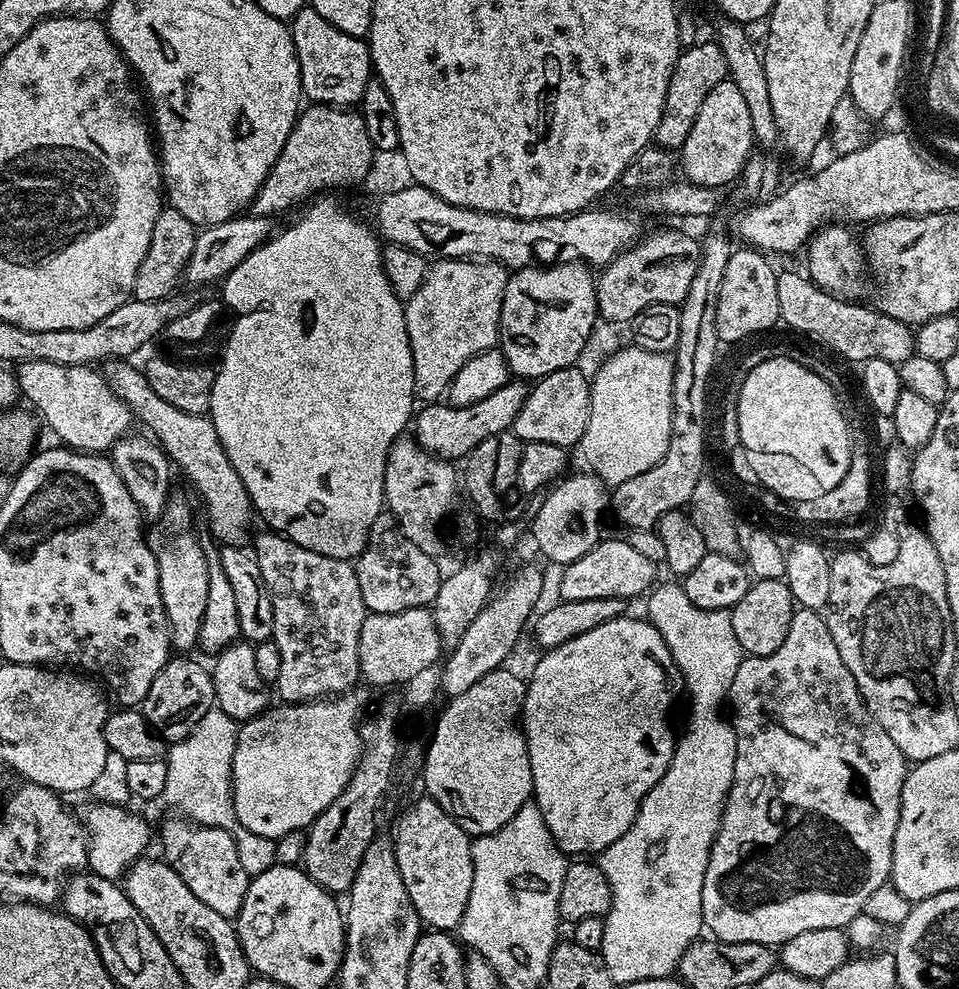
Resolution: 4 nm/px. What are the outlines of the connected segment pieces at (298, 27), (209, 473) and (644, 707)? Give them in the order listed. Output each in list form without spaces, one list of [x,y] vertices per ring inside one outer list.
[[[310,6],[301,8],[299,14],[292,17],[290,27],[298,58],[301,93],[309,101],[330,104],[333,108],[359,105],[369,80],[374,76],[367,39],[342,34],[338,26],[330,26],[330,22]]]
[[[127,359],[107,361],[102,371],[110,390],[114,390],[114,394],[118,394],[122,402],[126,402],[133,417],[149,428],[147,431],[158,441],[169,461],[179,471],[181,468],[185,478],[196,487],[204,499],[208,520],[212,523],[212,532],[220,539],[219,543],[230,546],[247,545],[250,540],[248,527],[252,524],[252,516],[254,520],[252,500],[248,497],[242,478],[238,478],[238,470],[230,466],[230,458],[226,458],[226,450],[222,450],[222,442],[218,442],[218,430],[214,430],[211,416],[186,414],[178,410],[178,406],[170,406],[170,402],[158,398],[143,371],[139,367],[135,368]]]
[[[628,615],[615,616],[610,622],[602,622],[602,626],[594,626],[594,630],[586,630],[586,634],[578,634],[578,638],[570,638],[570,642],[562,642],[562,646],[547,649],[543,653],[544,657],[533,666],[532,677],[527,677],[526,680],[522,727],[530,754],[532,795],[536,807],[542,810],[546,818],[546,826],[554,842],[565,854],[599,854],[611,843],[618,841],[634,822],[641,800],[660,781],[662,774],[666,774],[676,749],[678,736],[677,733],[672,733],[672,724],[668,721],[668,715],[672,712],[672,703],[682,696],[680,667],[674,662],[662,634],[658,634],[656,627],[646,618],[635,620]]]

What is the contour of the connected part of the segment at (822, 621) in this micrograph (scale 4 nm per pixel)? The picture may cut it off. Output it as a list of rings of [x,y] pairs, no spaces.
[[[797,607],[790,622],[790,634],[786,642],[774,650],[774,654],[747,657],[738,666],[734,682],[728,691],[730,723],[736,735],[736,761],[734,778],[724,801],[724,813],[720,816],[720,828],[706,862],[706,872],[702,878],[702,918],[704,928],[723,944],[730,942],[758,942],[769,946],[785,944],[790,938],[802,934],[802,930],[826,930],[827,928],[847,929],[849,922],[866,906],[866,898],[878,890],[878,886],[889,883],[892,875],[892,851],[894,850],[894,830],[898,830],[900,817],[900,791],[904,777],[910,768],[902,750],[894,746],[890,734],[878,726],[870,710],[864,705],[854,682],[854,674],[846,670],[834,638],[830,638],[827,619],[815,608]]]

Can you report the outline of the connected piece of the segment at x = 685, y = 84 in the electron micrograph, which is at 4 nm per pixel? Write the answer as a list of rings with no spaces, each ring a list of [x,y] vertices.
[[[697,42],[693,48],[683,49],[676,59],[674,74],[666,90],[666,102],[662,106],[662,118],[658,118],[655,143],[669,150],[680,150],[693,129],[694,120],[706,99],[706,94],[710,94],[710,90],[714,90],[718,82],[726,79],[729,79],[726,58],[717,43]]]

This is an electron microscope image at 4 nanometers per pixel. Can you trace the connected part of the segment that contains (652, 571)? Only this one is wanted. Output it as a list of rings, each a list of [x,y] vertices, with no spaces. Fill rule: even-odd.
[[[601,539],[582,558],[563,565],[560,576],[560,600],[593,600],[594,598],[643,597],[657,583],[657,561],[646,558],[630,546],[627,539]]]

